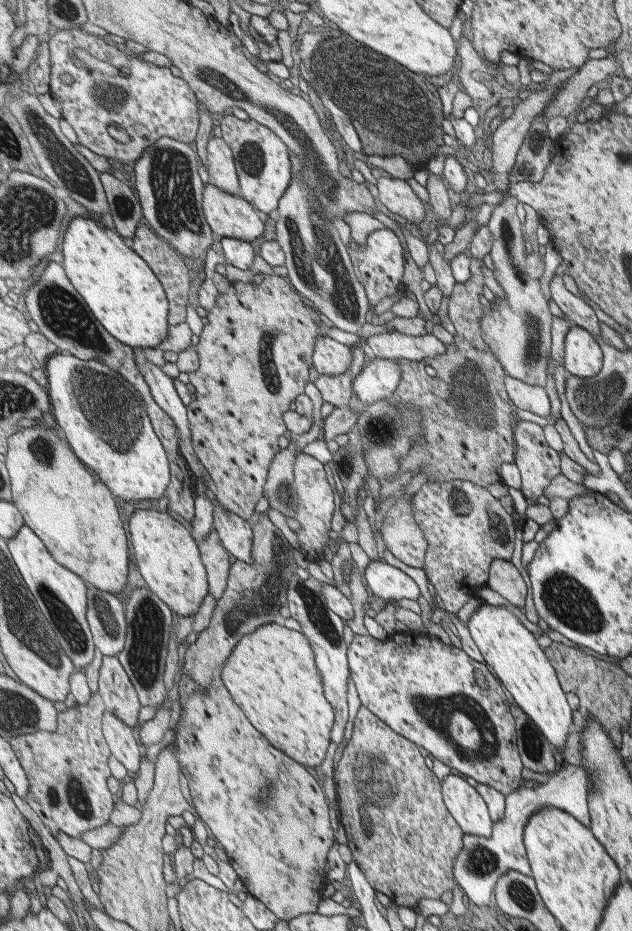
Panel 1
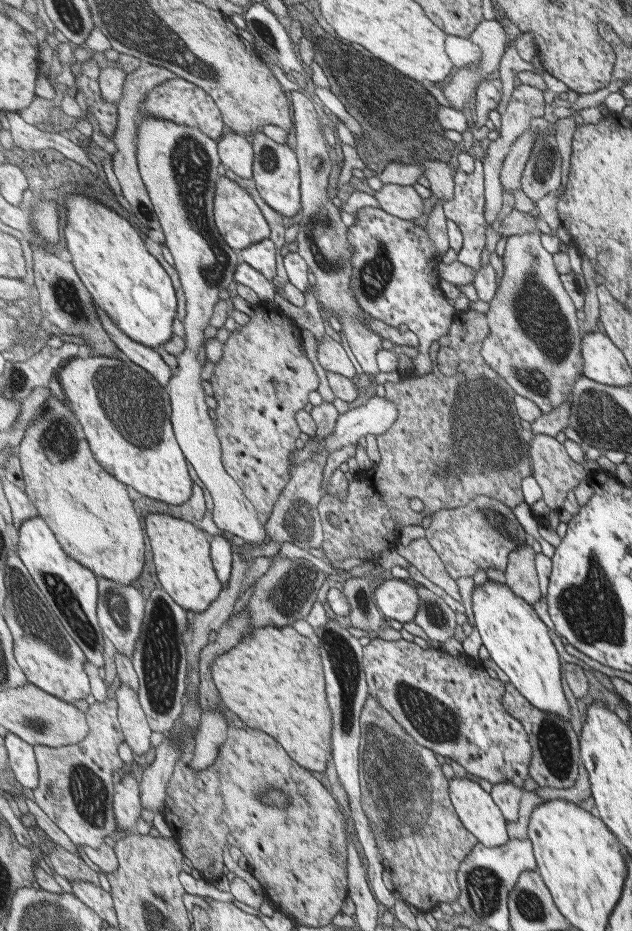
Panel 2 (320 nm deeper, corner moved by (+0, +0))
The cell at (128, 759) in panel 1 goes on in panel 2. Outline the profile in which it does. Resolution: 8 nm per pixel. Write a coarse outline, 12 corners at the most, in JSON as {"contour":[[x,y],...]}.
{"contour":[[137,691],[115,693],[125,742],[140,759],[151,728]]}

